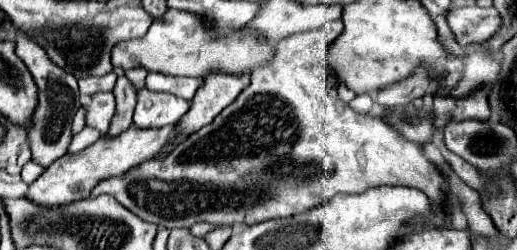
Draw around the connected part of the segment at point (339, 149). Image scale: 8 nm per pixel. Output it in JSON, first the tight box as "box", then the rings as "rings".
{"box":[90,20,450,230],"rings":[[[334,20],[322,28],[298,32],[280,40],[276,44],[274,62],[256,68],[252,72],[252,82],[212,124],[180,142],[164,160],[152,158],[128,170],[122,178],[114,176],[112,180],[102,180],[90,196],[110,194],[142,220],[172,230],[190,228],[194,222],[210,222],[216,226],[232,226],[234,222],[258,224],[308,212],[340,192],[360,194],[378,186],[410,186],[432,196],[432,216],[414,216],[408,220],[408,226],[412,230],[444,228],[450,216],[444,218],[440,208],[444,208],[444,190],[448,190],[448,186],[440,168],[424,154],[424,148],[404,140],[386,120],[358,114],[338,98],[340,80],[328,64],[328,48],[340,32],[344,32],[342,20]]]}

